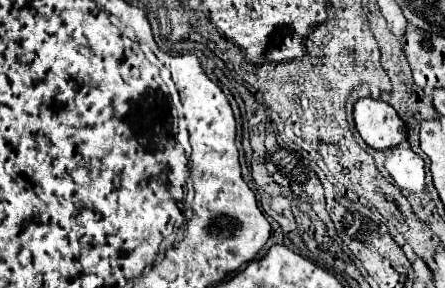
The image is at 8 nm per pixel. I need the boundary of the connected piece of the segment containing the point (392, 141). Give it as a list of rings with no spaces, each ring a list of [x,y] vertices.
[[[372,97],[360,99],[354,105],[354,121],[360,137],[372,149],[390,149],[406,141],[406,125],[396,109]]]

